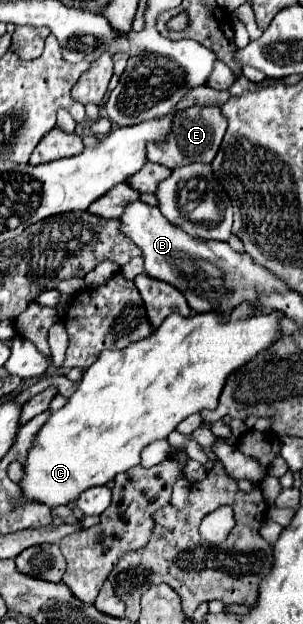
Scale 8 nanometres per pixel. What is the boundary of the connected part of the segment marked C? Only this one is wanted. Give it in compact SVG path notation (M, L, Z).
M240 303L234 307L228 321L224 321L222 313L214 311L194 313L192 317L174 313L156 331L152 331L150 337L132 343L122 351L102 351L96 363L84 371L84 379L74 395L60 411L54 411L38 431L36 443L30 449L24 465L26 477L20 483L24 497L28 501L42 501L50 507L68 505L70 501L78 499L82 491L96 485L106 485L118 473L138 465L142 449L152 441L166 439L188 415L218 407L228 375L250 363L254 355L266 351L266 347L272 347L272 343L282 337L280 319L284 315L280 311L262 313L254 309L256 315L244 319L242 315L246 315L246 307L250 305Z

